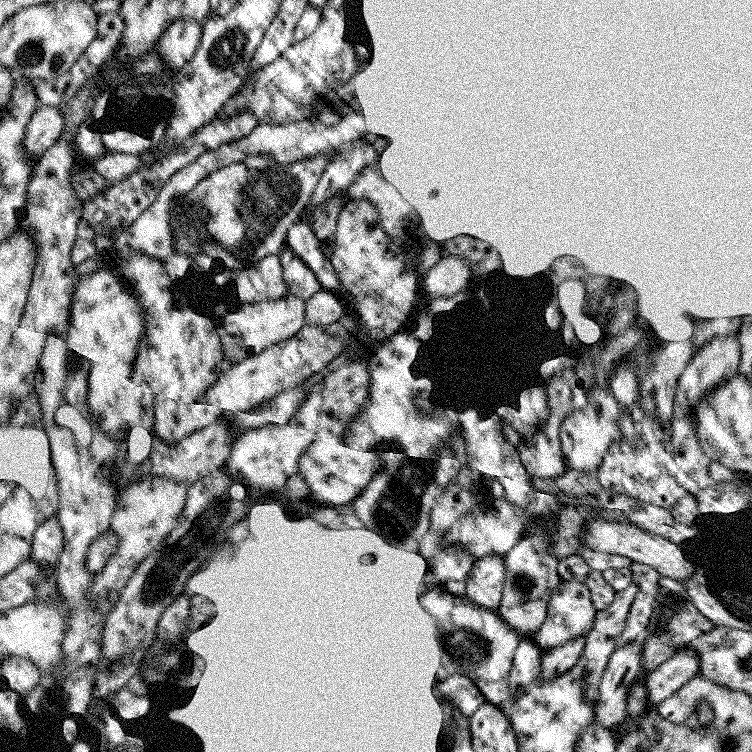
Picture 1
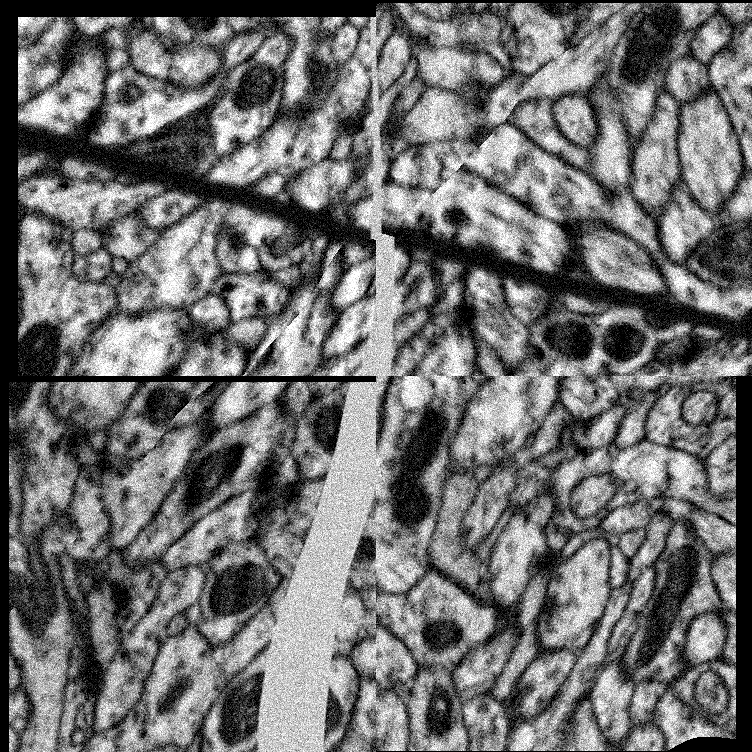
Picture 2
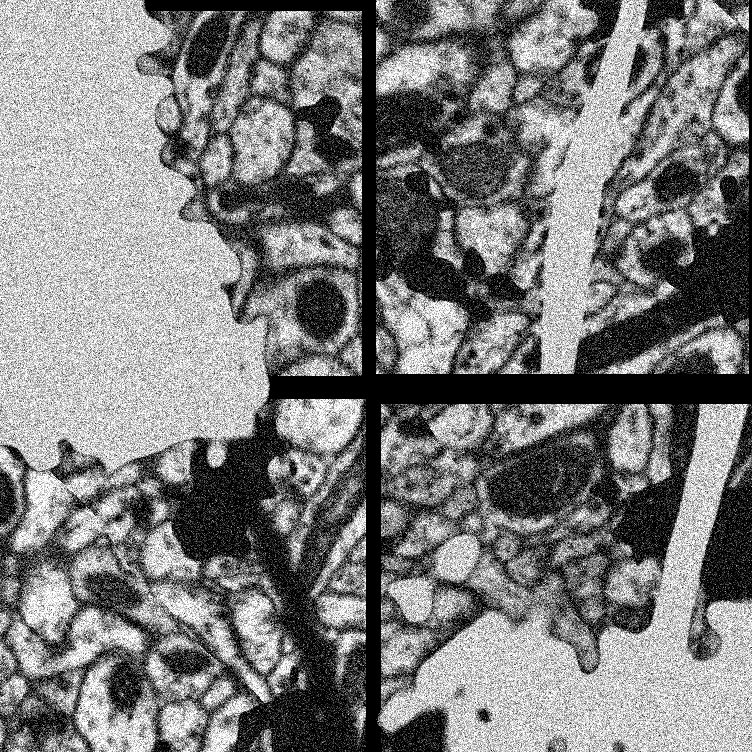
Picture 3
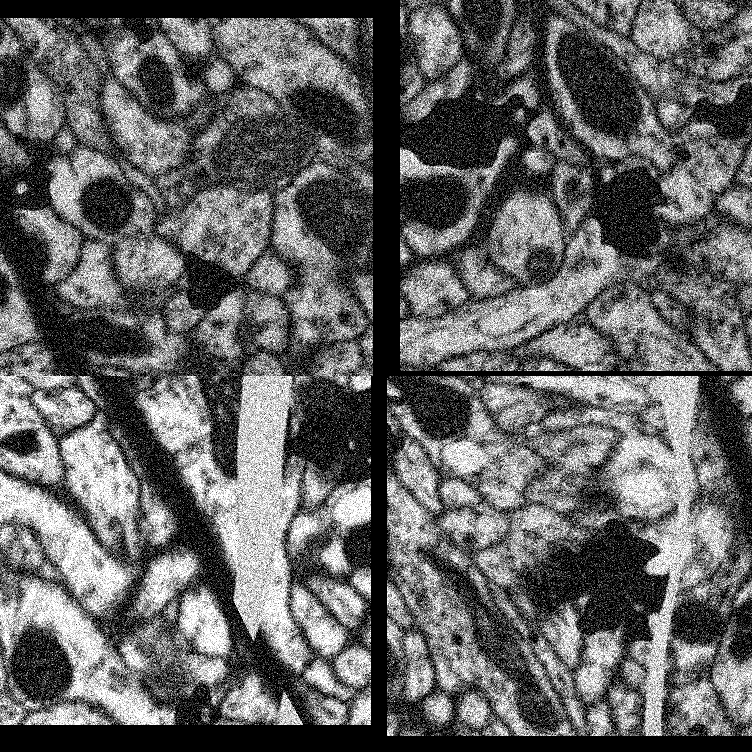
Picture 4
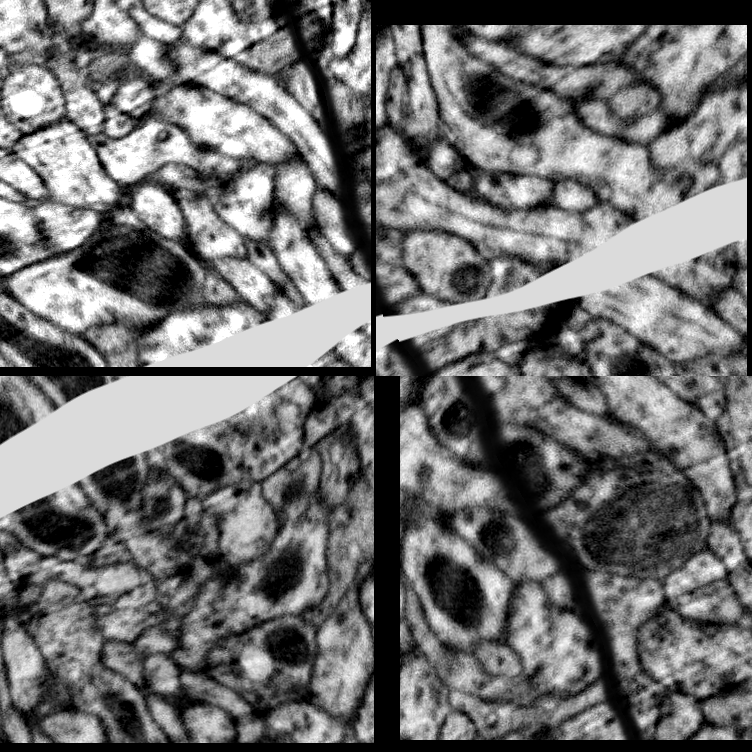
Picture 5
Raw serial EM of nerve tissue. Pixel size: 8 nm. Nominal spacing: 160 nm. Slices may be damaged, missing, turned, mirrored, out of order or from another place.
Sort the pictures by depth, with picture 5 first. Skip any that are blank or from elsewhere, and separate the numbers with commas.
5, 4, 3, 2, 1

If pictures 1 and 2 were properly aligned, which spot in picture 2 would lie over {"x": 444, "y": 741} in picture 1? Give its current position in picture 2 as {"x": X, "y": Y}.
{"x": 426, "y": 745}

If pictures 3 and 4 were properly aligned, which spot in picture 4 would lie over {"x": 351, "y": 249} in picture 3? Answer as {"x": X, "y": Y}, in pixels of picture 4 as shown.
{"x": 16, "y": 572}

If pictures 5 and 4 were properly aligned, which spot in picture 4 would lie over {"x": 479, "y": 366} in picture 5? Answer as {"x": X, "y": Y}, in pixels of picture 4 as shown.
{"x": 548, "y": 336}

